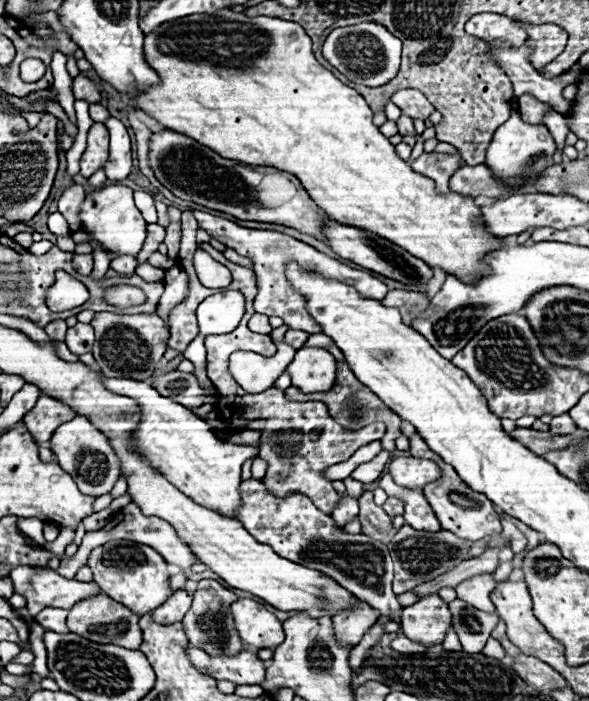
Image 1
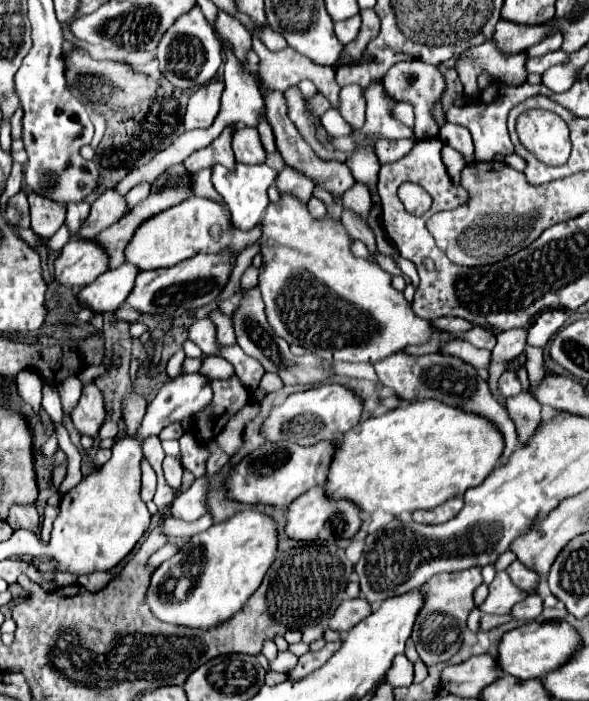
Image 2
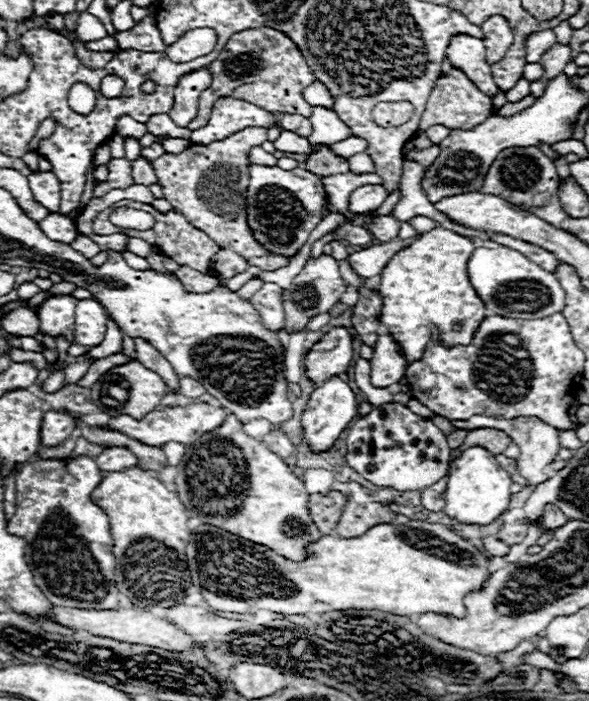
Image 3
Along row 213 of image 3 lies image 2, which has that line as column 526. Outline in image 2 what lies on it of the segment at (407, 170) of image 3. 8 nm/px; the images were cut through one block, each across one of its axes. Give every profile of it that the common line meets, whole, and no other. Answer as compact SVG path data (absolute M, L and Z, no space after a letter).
M520 392L518 396L508 400L508 412L520 434L520 444L524 444L540 424L540 408L540 402L534 400L528 392Z

